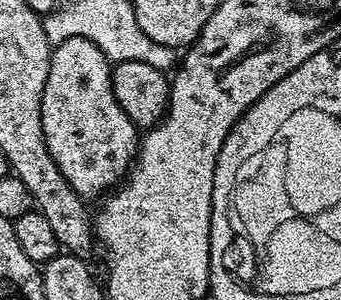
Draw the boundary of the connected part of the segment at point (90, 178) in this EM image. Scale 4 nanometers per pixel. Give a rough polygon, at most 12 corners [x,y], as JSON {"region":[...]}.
{"region":[[90,38],[49,56],[41,120],[80,198],[126,177],[139,130]]}

